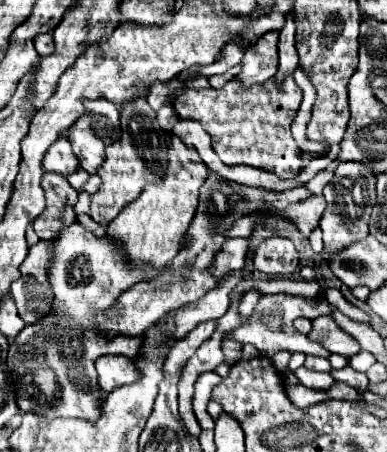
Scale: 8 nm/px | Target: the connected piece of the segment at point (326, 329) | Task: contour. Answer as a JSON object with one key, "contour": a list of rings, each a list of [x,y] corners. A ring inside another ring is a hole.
{"contour":[[[321,316],[321,318],[317,318],[317,322],[313,322],[313,328],[307,334],[307,338],[323,344],[323,348],[327,348],[329,352],[337,352],[337,354],[345,356],[347,360],[361,350],[357,340],[349,338],[349,334],[341,332],[341,328],[333,326],[333,322],[327,316]]]}

